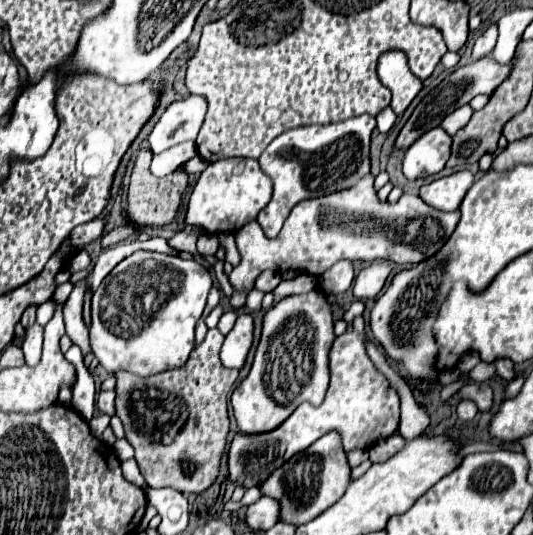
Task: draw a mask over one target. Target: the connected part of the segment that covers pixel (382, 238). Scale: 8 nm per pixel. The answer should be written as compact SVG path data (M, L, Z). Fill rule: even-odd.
M364 176L356 186L312 200L298 202L284 222L284 228L276 238L268 238L258 222L248 222L236 234L236 246L240 252L240 264L230 272L234 296L230 298L234 308L242 308L246 294L254 288L254 280L264 270L286 272L298 270L312 276L322 276L338 260L376 260L388 258L396 264L418 264L424 258L436 254L454 232L460 220L460 212L440 212L420 196L404 192L396 204L378 202L374 192L374 176Z

